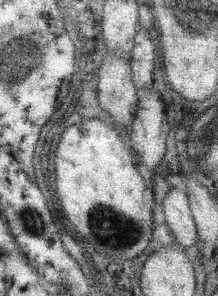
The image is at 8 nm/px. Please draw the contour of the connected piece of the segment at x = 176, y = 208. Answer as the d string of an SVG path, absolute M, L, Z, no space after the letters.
M176 187L168 191L163 197L161 208L166 225L180 249L186 249L197 242L197 231L184 188Z

